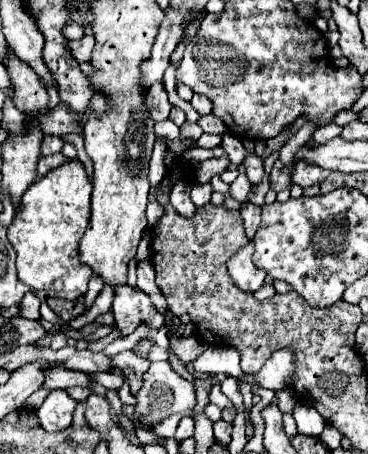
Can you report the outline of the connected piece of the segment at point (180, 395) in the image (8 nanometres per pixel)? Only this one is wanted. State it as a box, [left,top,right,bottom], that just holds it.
[135,362,197,430]

